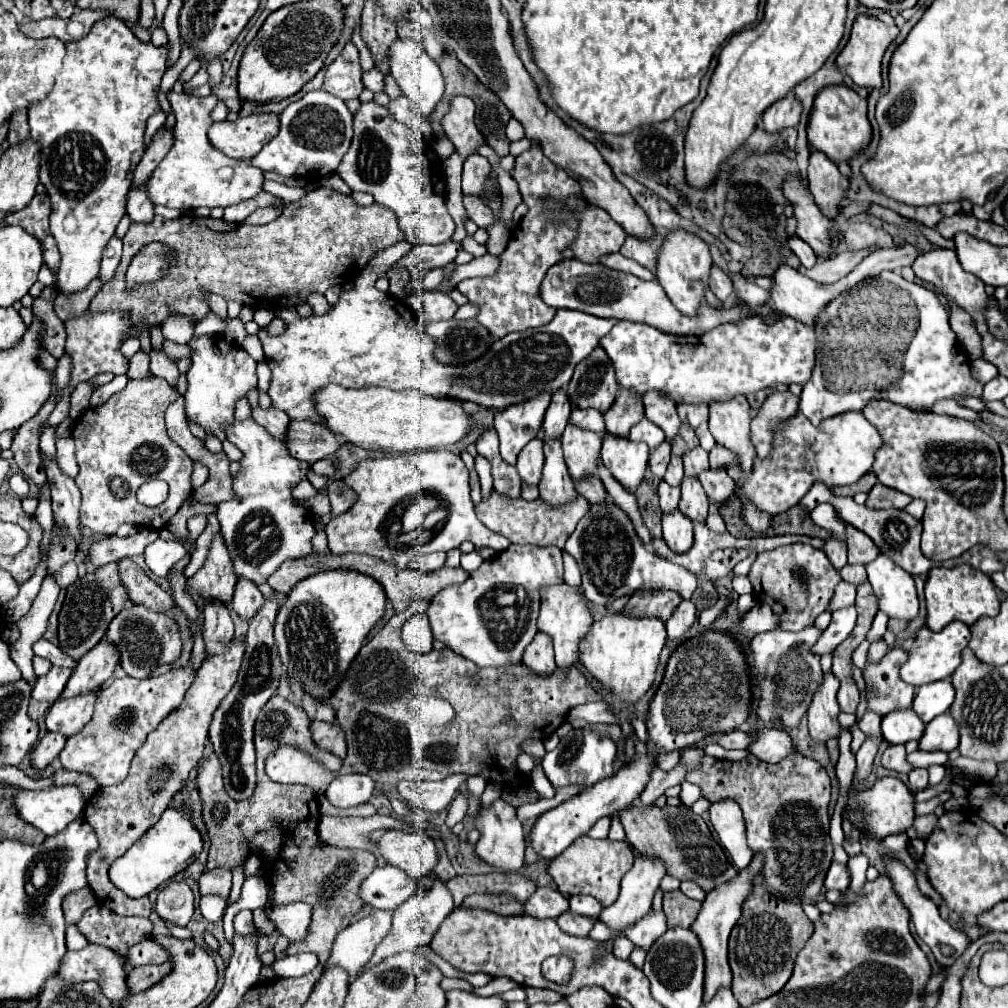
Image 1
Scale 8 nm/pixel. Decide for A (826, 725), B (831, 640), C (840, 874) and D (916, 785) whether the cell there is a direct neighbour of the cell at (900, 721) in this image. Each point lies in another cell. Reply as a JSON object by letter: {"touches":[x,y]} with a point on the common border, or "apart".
{"A":"apart","B":"apart","C":"apart","D":"apart"}

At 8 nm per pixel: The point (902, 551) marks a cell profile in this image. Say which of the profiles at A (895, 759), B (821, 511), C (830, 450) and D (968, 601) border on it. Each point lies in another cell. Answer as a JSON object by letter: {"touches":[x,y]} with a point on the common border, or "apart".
{"A":"apart","B":{"touches":[822,503]},"C":{"touches":[811,486]},"D":{"touches":[929,570]}}

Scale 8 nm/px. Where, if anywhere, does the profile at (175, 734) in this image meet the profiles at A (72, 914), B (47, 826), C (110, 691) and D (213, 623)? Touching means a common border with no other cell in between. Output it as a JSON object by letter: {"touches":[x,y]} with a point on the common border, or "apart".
{"A":{"touches":[93,893]},"B":{"touches":[83,808]},"C":{"touches":[152,731]},"D":{"touches":[220,653]}}

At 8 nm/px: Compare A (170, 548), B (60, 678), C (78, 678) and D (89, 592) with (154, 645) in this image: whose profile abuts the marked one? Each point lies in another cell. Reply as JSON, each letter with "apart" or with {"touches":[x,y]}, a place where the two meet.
{"A":"apart","B":"apart","C":{"touches":[116,646]},"D":{"touches":[113,618]}}

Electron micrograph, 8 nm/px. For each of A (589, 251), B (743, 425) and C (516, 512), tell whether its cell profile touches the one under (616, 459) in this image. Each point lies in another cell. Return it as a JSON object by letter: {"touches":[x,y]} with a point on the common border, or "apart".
{"A":"apart","B":"apart","C":"apart"}

